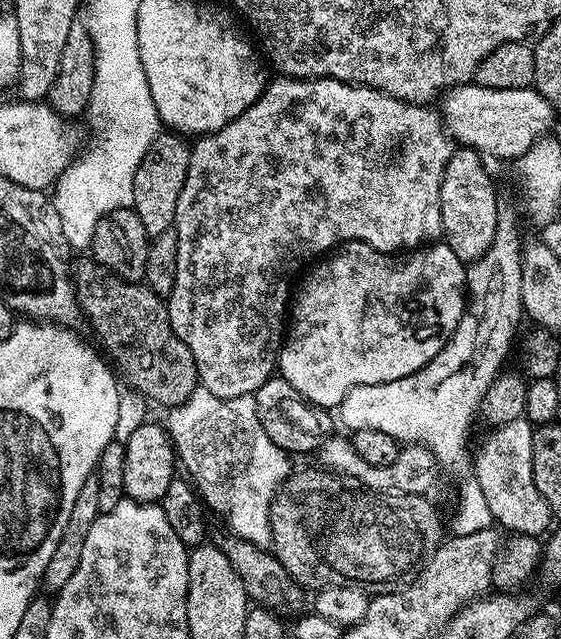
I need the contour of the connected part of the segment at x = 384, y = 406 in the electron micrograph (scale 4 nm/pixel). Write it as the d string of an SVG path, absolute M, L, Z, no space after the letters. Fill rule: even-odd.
M498 222L497 232L491 249L483 257L472 260L465 273L467 302L465 315L459 321L455 333L439 353L423 369L403 377L399 381L387 381L379 385L359 385L351 389L344 397L339 408L339 423L348 429L379 429L395 437L402 445L424 445L433 452L438 464L445 467L461 467L465 463L465 434L473 423L473 415L478 414L481 399L493 380L501 374L506 366L505 358L509 355L509 346L513 343L513 334L517 325L523 320L521 290L523 273L521 272L521 235L513 223Z

